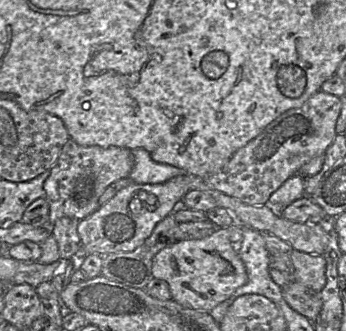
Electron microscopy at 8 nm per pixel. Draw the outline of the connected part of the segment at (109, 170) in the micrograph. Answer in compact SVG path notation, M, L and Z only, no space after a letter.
M69 138L43 184L45 199L49 204L48 227L62 217L80 221L91 215L100 207L99 198L106 188L129 177L133 167L134 156L127 148L81 146Z

